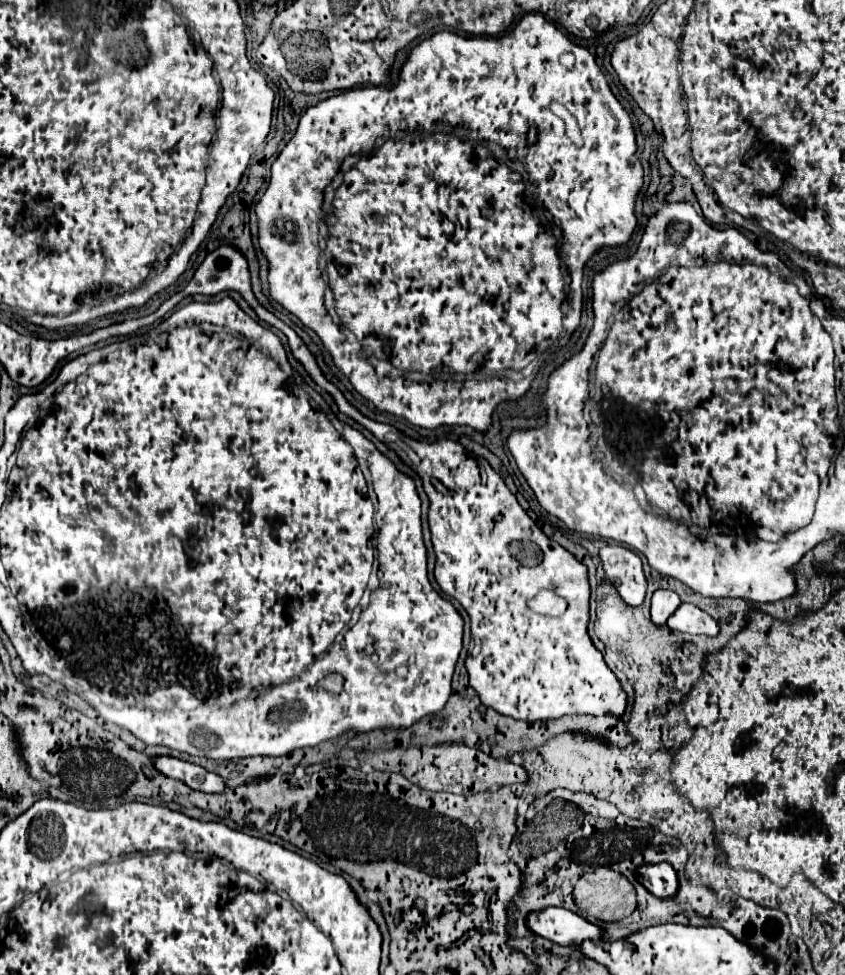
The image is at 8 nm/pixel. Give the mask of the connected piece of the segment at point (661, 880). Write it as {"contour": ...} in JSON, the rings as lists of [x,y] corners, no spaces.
{"contour":[[[656,863],[642,867],[640,883],[644,883],[644,887],[660,899],[672,899],[678,893],[678,877],[670,863]]]}

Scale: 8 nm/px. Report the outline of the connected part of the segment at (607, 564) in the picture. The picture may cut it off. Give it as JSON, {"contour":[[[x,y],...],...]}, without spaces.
{"contour":[[[604,545],[600,549],[600,559],[610,583],[618,589],[626,603],[640,605],[646,597],[648,581],[642,571],[640,557],[620,545]]]}

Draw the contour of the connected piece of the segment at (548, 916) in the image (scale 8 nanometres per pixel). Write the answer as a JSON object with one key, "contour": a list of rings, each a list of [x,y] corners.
{"contour":[[[548,907],[542,913],[530,913],[528,927],[536,935],[552,939],[554,943],[566,947],[578,947],[586,939],[600,943],[600,939],[604,939],[606,935],[606,931],[600,925],[594,925],[582,915],[560,907]]]}

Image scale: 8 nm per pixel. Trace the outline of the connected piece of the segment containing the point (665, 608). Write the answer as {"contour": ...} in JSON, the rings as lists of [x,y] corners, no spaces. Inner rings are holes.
{"contour":[[[658,589],[652,595],[652,623],[656,625],[666,625],[668,617],[680,607],[680,597],[674,591]]]}

